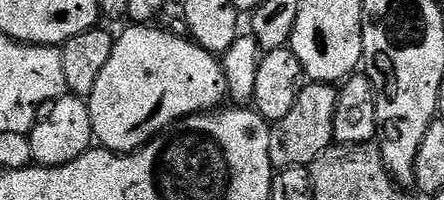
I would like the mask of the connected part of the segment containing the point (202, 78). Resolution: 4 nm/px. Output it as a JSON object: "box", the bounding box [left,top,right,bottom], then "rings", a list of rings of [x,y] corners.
{"box":[87,24,228,153],"rings":[[[132,24],[123,34],[115,37],[113,55],[105,63],[105,71],[97,78],[87,106],[91,112],[91,122],[95,141],[102,148],[113,153],[134,153],[142,149],[148,141],[154,141],[165,129],[170,129],[176,121],[192,115],[202,115],[224,104],[228,96],[227,80],[223,66],[216,54],[205,51],[186,36],[166,33],[150,24]]]}

